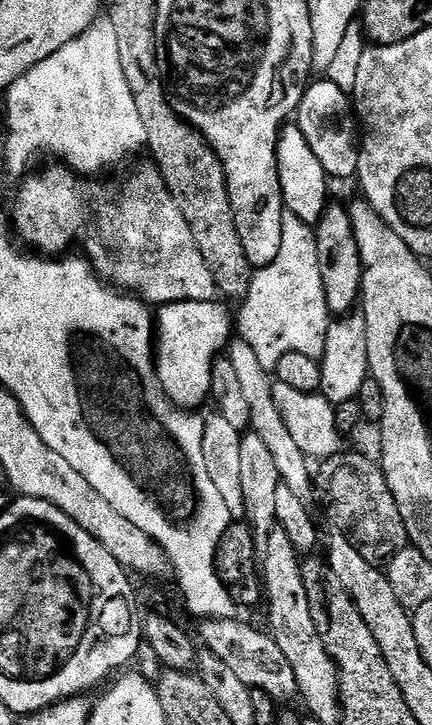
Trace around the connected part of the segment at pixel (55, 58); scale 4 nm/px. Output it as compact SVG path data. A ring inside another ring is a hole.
M107 18L96 20L80 37L22 74L5 96L8 137L3 159L13 177L23 177L40 152L56 156L52 158L59 158L77 174L100 174L96 172L147 145L146 126L138 118L132 87L122 70L118 34Z

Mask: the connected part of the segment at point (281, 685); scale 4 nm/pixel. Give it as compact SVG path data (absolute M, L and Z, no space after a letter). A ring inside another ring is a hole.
M208 620L200 628L200 636L213 652L211 655L234 670L248 688L265 688L274 699L288 700L298 692L294 670L279 649L275 637L265 632L252 624L243 624L240 620Z

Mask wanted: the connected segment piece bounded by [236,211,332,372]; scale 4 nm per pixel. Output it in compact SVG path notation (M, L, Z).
M285 211L282 250L272 264L253 273L251 286L241 304L240 314L238 312L236 316L237 333L253 347L254 354L269 372L274 372L278 362L288 353L300 352L319 360L323 358L332 313L328 309L313 225Z

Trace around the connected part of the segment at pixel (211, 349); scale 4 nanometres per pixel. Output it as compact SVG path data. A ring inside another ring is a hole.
M219 299L207 300L206 302L183 300L163 305L159 309L160 316L158 312L155 317L154 328L158 333L158 339L154 344L156 372L165 394L177 406L196 410L199 409L198 406L204 399L209 399L212 396L212 370L216 366L218 357L227 349L234 336L233 313L228 313L227 306L220 303Z

